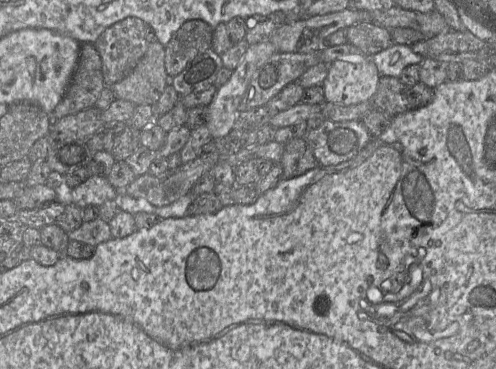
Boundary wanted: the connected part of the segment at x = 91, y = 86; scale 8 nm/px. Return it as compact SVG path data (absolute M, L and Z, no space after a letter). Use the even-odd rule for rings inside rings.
M90 42L81 43L76 69L65 94L51 113L51 123L63 116L94 107L105 86L98 51Z

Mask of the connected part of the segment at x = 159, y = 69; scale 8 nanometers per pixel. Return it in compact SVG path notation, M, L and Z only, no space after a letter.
M156 39L148 43L146 53L135 68L109 87L116 99L128 100L136 105L156 105L172 78L165 69L165 46Z

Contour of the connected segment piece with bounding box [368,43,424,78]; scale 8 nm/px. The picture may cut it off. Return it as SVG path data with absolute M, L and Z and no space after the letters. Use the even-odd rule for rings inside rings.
M397 43L373 56L368 56L376 65L380 76L399 78L402 71L414 64L420 64L424 57L415 53L410 46Z

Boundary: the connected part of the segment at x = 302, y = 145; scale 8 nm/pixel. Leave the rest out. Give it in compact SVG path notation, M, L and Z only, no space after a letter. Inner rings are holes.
M291 138L284 144L280 165L283 168L283 178L288 179L316 168L319 163L305 138Z

